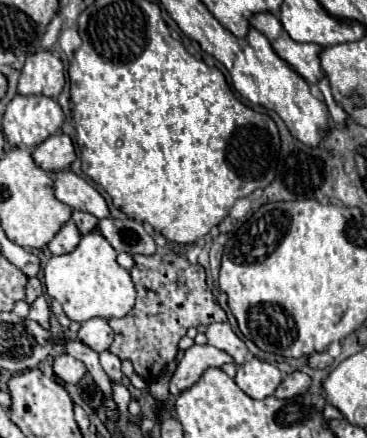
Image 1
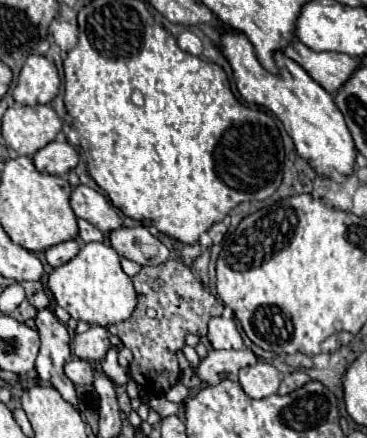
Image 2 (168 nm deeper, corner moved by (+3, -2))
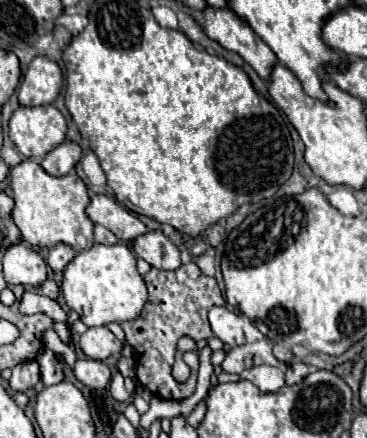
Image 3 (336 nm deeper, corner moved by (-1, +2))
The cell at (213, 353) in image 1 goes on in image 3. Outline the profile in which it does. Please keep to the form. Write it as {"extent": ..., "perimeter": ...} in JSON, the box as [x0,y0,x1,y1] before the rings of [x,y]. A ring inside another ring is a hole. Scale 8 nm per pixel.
{"extent":[222,339,282,373],"perimeter":[[[266,339],[254,341],[254,343],[244,343],[240,347],[232,347],[224,361],[222,361],[222,371],[224,373],[242,373],[246,367],[252,365],[282,365],[270,349],[270,343]]]}

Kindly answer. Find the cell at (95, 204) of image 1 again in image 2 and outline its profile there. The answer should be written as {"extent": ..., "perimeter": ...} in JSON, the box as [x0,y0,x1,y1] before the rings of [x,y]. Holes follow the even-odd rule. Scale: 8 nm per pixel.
{"extent":[70,185,122,233],"perimeter":[[[78,185],[74,189],[70,205],[78,219],[86,219],[94,227],[98,227],[102,233],[110,233],[112,229],[122,227],[122,219],[112,207],[112,203],[100,191],[94,191],[86,185]]]}

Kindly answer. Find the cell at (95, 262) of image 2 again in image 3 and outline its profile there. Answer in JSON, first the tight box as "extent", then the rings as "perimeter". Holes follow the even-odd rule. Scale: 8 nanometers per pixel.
{"extent":[62,243,148,327],"perimeter":[[[94,243],[90,249],[80,251],[64,269],[62,295],[66,299],[66,305],[74,309],[80,315],[80,321],[88,327],[136,319],[148,299],[144,279],[136,271],[136,257],[124,243]]]}

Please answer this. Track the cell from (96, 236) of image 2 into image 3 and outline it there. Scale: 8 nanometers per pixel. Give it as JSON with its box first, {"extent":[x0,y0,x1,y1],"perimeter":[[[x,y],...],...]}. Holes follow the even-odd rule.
{"extent":[94,225,118,243],"perimeter":[[[96,225],[96,227],[94,227],[94,239],[96,239],[98,243],[116,243],[116,241],[118,241],[116,235],[114,235],[112,231],[108,231],[106,227],[102,227],[102,225]]]}

